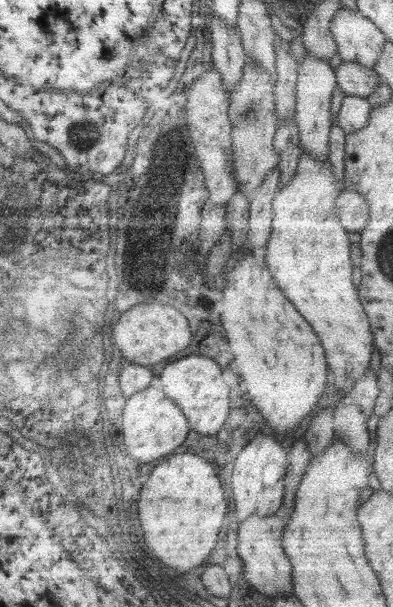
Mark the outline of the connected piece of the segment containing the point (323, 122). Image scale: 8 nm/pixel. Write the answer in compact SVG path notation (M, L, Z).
M304 54L300 63L297 63L296 106L293 119L298 131L299 147L301 151L320 161L326 161L328 156L328 135L331 125L329 106L335 84L335 76L328 61Z

